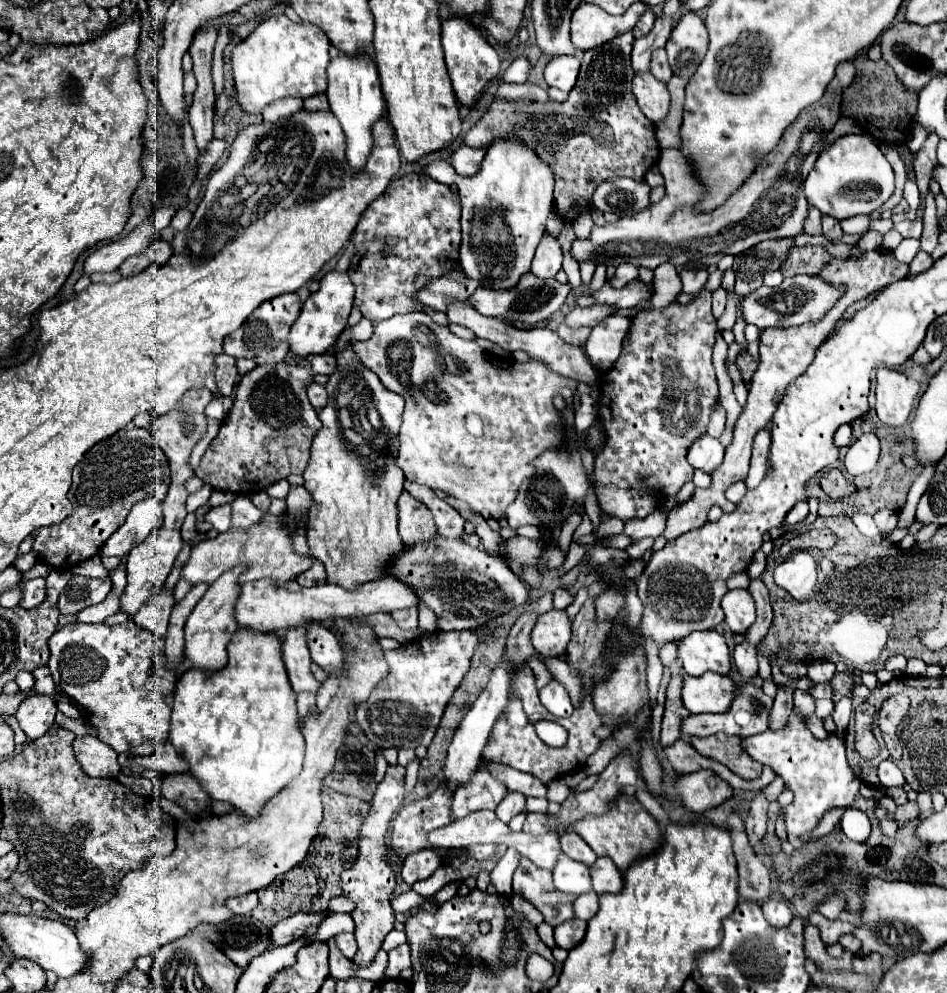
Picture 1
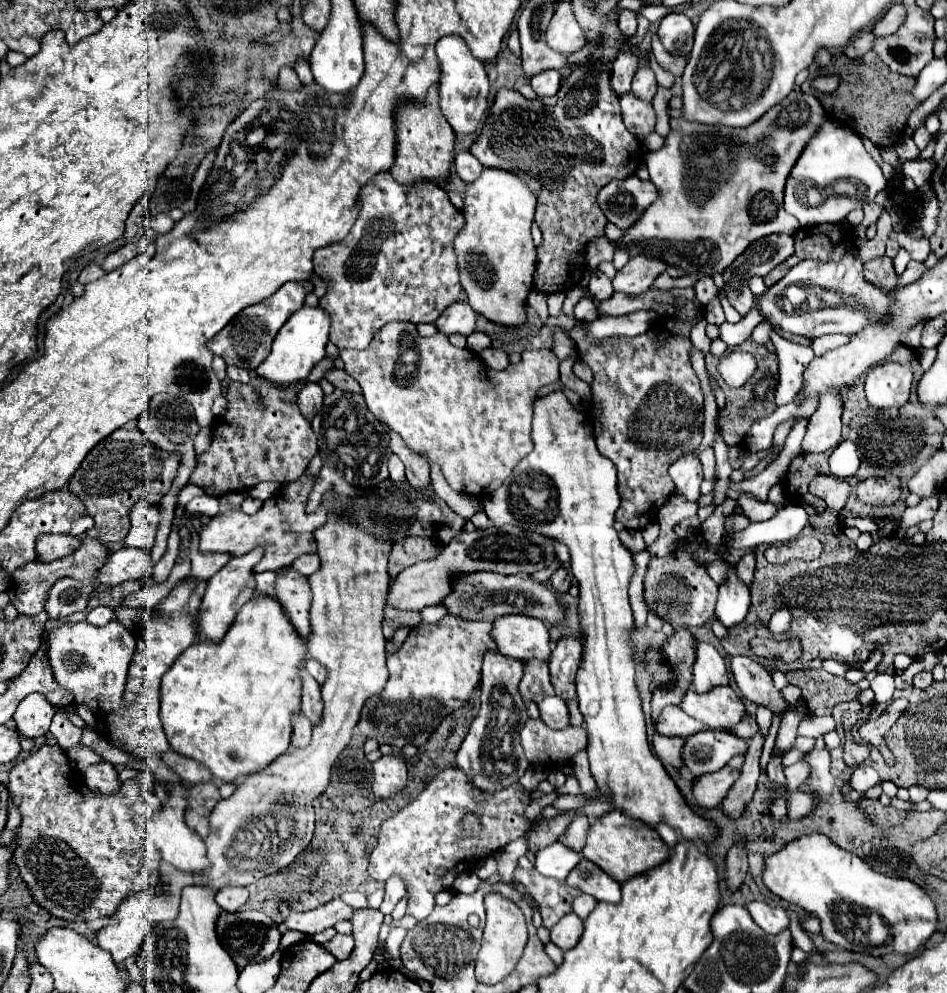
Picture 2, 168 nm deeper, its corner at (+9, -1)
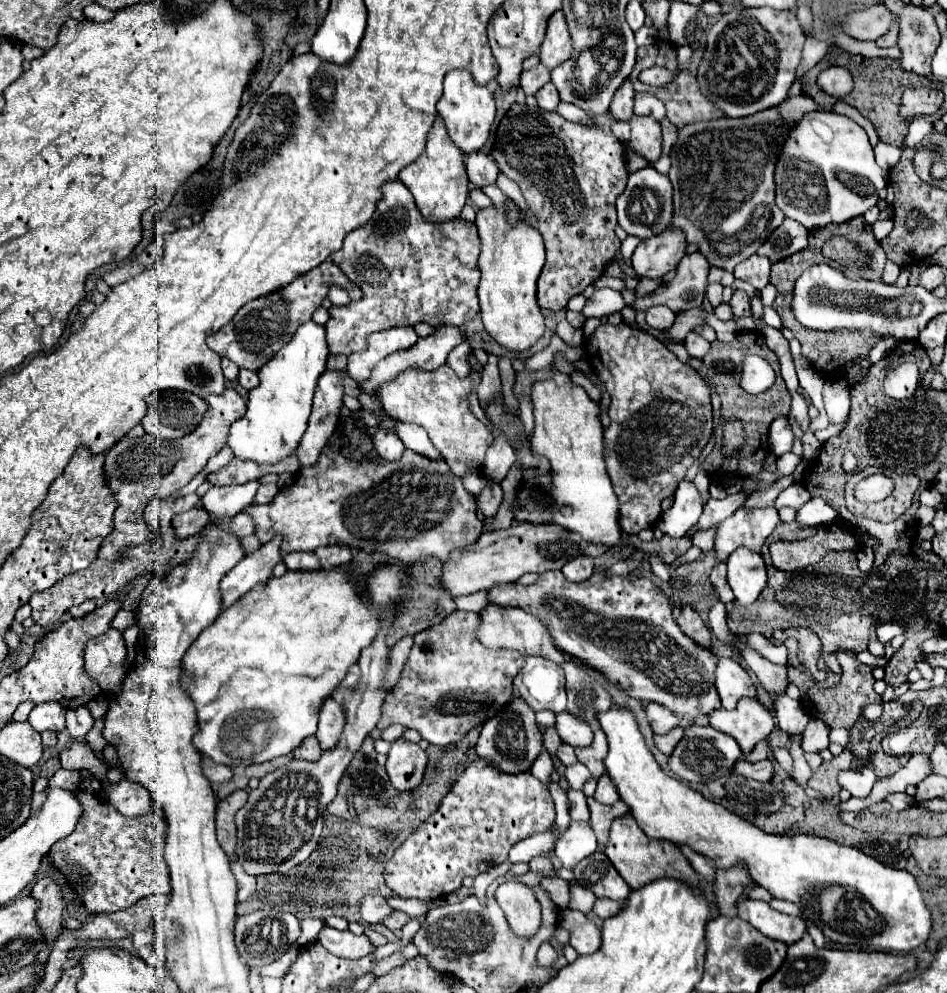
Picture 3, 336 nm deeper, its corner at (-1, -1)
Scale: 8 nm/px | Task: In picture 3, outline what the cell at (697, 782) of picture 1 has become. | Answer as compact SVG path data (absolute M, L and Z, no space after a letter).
M739 760L733 768L737 776L743 776L747 780L757 780L757 782L767 782L773 776L773 764L769 760L761 760L757 764L749 764L745 760Z

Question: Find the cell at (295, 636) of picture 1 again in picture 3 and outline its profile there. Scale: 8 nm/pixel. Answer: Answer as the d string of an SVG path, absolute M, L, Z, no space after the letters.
M329 696L327 702L321 704L321 710L319 710L319 728L317 728L317 740L321 744L323 750L329 750L331 746L335 746L335 742L339 740L339 734L343 730L343 708L341 704Z

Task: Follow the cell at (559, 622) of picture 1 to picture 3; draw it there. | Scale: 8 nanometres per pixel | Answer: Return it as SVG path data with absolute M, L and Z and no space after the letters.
M487 606L481 612L483 626L479 626L479 640L487 648L501 648L501 650L517 650L523 656L541 656L549 658L555 664L563 662L563 652L553 644L553 638L547 630L547 626L535 618L533 614L527 614L519 608L499 608L499 606Z

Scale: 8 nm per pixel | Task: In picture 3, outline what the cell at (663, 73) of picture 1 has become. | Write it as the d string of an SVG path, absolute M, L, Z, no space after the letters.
M637 92L635 94L635 108L633 108L635 114L643 114L643 116L651 116L651 118L657 118L657 120L663 120L665 118L665 104L655 98L653 94L649 92Z

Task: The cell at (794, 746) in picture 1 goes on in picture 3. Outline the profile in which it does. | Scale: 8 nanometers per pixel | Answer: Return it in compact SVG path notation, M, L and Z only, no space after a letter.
M691 726L691 730L685 730L683 740L679 742L679 746L675 748L675 752L669 758L669 766L671 770L687 782L711 782L717 780L721 776L725 776L733 764L741 758L741 748L735 742L733 736L723 734L711 726Z

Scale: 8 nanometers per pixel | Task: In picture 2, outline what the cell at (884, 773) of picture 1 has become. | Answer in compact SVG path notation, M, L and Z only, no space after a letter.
M857 766L855 772L851 774L851 780L849 780L851 788L861 790L861 792L867 792L869 788L873 788L879 782L881 782L879 774L873 768L869 768L869 766Z

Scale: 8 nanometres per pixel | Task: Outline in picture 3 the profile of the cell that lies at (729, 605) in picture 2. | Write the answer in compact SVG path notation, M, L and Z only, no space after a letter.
M739 548L729 554L727 568L729 568L729 586L735 594L735 602L739 606L753 604L767 582L765 562L761 554L751 552L747 548Z

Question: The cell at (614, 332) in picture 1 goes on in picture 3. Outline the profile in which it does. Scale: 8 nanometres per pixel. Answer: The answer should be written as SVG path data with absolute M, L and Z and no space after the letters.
M655 306L655 310L647 312L647 324L655 330L669 330L675 322L675 314L667 310L667 306Z

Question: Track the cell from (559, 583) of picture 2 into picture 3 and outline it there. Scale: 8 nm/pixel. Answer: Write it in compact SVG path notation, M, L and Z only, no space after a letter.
M579 556L563 566L563 576L571 582L585 582L593 574L593 558Z

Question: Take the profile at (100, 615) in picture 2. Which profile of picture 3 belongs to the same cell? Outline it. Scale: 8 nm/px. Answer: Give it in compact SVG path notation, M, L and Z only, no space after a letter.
M121 608L121 610L115 614L115 618L111 620L111 626L113 626L115 630L121 630L121 632L123 632L127 626L131 626L131 624L133 624L133 614L131 614L129 610L123 610L123 608Z

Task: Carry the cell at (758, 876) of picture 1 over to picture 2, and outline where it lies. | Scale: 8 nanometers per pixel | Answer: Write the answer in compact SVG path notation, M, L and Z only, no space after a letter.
M757 734L755 738L749 740L749 750L745 754L745 764L741 768L739 780L733 784L727 798L721 802L721 808L729 818L739 818L743 814L747 802L751 800L753 792L755 792L755 786L759 780L761 748L763 748L763 736Z

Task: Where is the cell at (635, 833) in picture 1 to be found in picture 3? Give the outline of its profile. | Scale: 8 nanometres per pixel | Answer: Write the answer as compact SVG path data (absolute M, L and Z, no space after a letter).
M625 814L625 816L613 820L611 836L609 836L609 842L603 848L603 854L611 860L615 870L621 874L621 878L633 890L637 890L637 888L641 888L647 882L653 882L657 878L679 878L679 880L691 882L693 886L699 884L697 872L691 868L691 864L681 854L681 850L675 844L671 844L669 840L653 840L653 838L649 838L637 826L637 822L631 818L631 814Z

